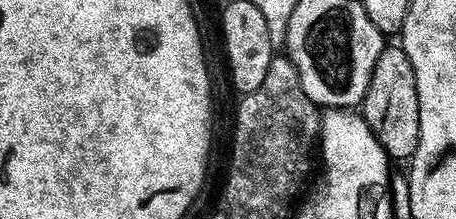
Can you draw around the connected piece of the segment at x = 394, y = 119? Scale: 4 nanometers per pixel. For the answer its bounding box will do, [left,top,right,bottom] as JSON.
[360,46,420,162]

